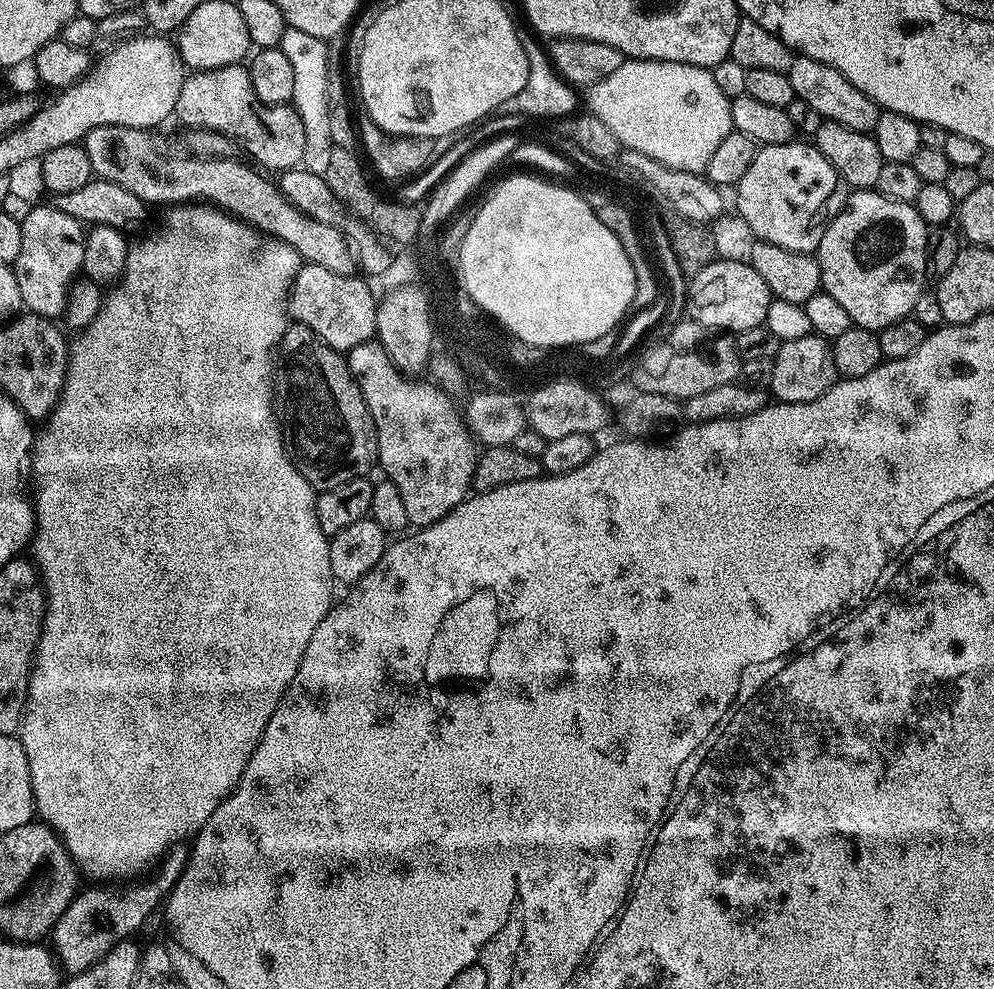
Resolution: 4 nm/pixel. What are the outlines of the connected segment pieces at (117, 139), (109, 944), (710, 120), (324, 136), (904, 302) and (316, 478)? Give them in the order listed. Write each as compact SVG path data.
M98 126L91 128L82 141L86 154L90 158L90 166L93 173L99 179L106 182L114 182L122 186L122 190L130 190L134 198L144 201L145 205L164 204L163 206L175 206L183 202L211 202L218 208L233 214L247 224L251 224L258 232L265 236L275 236L277 240L286 242L300 255L304 264L323 266L325 270L331 270L334 274L351 276L357 271L353 245L347 236L333 224L318 222L309 212L298 210L284 197L280 191L279 183L267 180L263 171L255 167L247 168L239 164L239 159L231 160L197 160L191 156L175 154L167 156L164 152L155 152L148 145L149 133L143 128L127 128L126 126Z
M177 846L159 861L155 869L156 877L137 888L128 888L125 892L111 892L108 886L88 886L70 902L68 909L58 918L50 933L51 951L57 965L65 973L81 972L94 966L119 940L135 937L136 931L144 924L144 919L152 911L161 907L162 901L178 882L186 863L186 852Z
M628 58L622 66L618 66L618 70L614 70L614 74L610 74L610 78L602 78L602 82L591 85L587 92L587 107L591 114L610 128L624 148L646 154L646 158L654 158L659 164L674 170L703 173L710 158L714 158L714 150L718 150L722 138L734 131L730 118L732 101L722 94L722 89L715 84L707 68L665 60Z
M285 27L280 49L282 54L286 54L286 59L294 69L294 94L291 105L296 109L298 118L302 118L302 131L306 133L306 150L302 167L323 176L334 147L330 136L329 107L326 104L328 45L325 41L313 38L302 30Z
M875 190L853 191L822 234L818 259L823 291L845 308L857 328L868 328L871 332L879 333L881 328L911 317L918 294L926 290L929 231L929 225L924 223L915 204L894 202Z
M289 323L284 337L280 339L278 355L274 360L274 403L288 455L296 463L296 469L300 471L302 478L306 478L306 482L310 482L317 493L367 477L372 464L374 468L378 460L376 427L366 406L366 398L362 398L362 390L352 377L347 359L325 340L318 338L318 334L310 330L310 326Z

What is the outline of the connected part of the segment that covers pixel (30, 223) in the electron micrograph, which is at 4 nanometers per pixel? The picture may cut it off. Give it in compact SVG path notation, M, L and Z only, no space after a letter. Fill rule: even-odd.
M34 206L20 225L22 251L14 265L20 303L35 316L63 317L68 288L81 275L84 266L85 225L51 206Z

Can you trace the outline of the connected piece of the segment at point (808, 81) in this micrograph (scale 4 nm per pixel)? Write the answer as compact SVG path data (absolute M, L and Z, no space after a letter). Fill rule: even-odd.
M797 55L788 71L790 86L794 86L796 99L808 103L818 110L821 120L838 122L842 126L850 126L850 130L858 130L869 134L875 133L876 123L882 109L872 101L846 74L838 74L834 66L826 66L826 62L818 62L809 56Z

